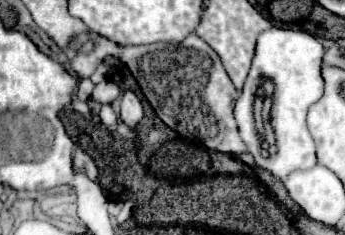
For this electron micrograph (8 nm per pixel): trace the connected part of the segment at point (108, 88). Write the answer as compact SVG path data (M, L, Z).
M101 81L101 83L95 85L91 99L99 101L103 105L111 105L115 99L119 99L119 93L121 93L121 89L119 89L117 83L113 83L113 81Z

